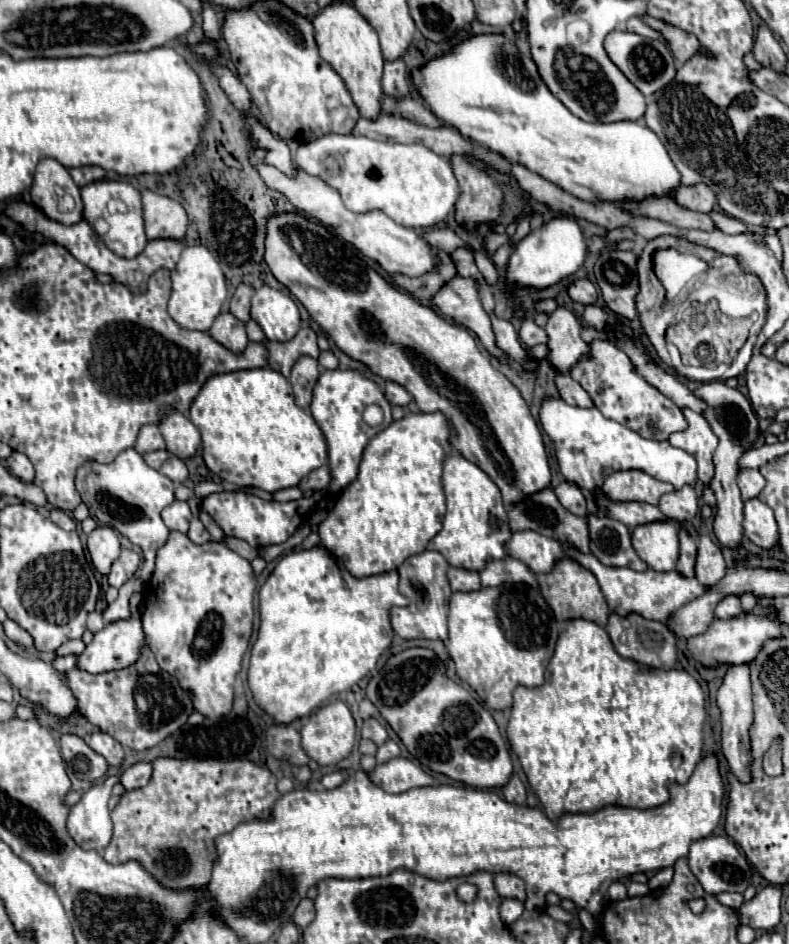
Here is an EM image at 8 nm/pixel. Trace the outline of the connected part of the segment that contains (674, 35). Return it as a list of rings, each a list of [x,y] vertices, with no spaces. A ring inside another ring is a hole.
[[[648,14],[640,16],[640,20],[644,24],[648,24],[650,28],[658,30],[662,34],[662,38],[668,42],[672,54],[674,54],[674,60],[676,60],[676,68],[680,68],[690,56],[694,56],[696,52],[700,52],[700,42],[694,34],[688,34],[672,24],[666,24],[664,20],[658,20],[658,18],[652,18]]]

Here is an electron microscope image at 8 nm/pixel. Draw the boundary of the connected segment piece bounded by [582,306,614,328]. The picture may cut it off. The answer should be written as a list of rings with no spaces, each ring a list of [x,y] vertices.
[[[586,306],[582,320],[586,320],[586,324],[594,324],[594,328],[602,328],[602,320],[606,320],[606,316],[614,316],[614,314],[596,306]]]

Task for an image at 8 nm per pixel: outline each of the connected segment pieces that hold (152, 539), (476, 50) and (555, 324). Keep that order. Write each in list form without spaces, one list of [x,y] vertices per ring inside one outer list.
[[[128,448],[120,452],[110,464],[84,464],[76,474],[76,488],[82,496],[82,502],[90,508],[90,516],[96,520],[96,524],[112,526],[114,530],[118,530],[122,548],[134,550],[140,556],[140,566],[136,574],[120,588],[120,596],[112,604],[108,604],[102,614],[106,624],[116,620],[128,620],[132,616],[130,596],[144,590],[154,570],[156,550],[164,544],[168,536],[168,528],[164,526],[160,512],[174,502],[174,482],[158,470],[150,468],[134,448]]]
[[[482,34],[468,38],[438,60],[428,62],[412,74],[426,106],[462,136],[502,154],[506,160],[526,166],[568,194],[586,202],[642,202],[650,196],[670,196],[682,184],[680,172],[670,160],[664,144],[642,122],[584,122],[574,116],[542,82],[530,56],[518,52],[512,38],[504,34]]]
[[[556,308],[546,324],[546,360],[560,372],[570,372],[580,360],[590,356],[590,346],[580,338],[580,324],[566,308]]]

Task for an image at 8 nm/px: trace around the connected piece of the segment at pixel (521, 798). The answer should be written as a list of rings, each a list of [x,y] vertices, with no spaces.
[[[512,776],[512,780],[502,788],[502,792],[504,792],[504,798],[508,804],[526,806],[526,788],[518,776]]]

